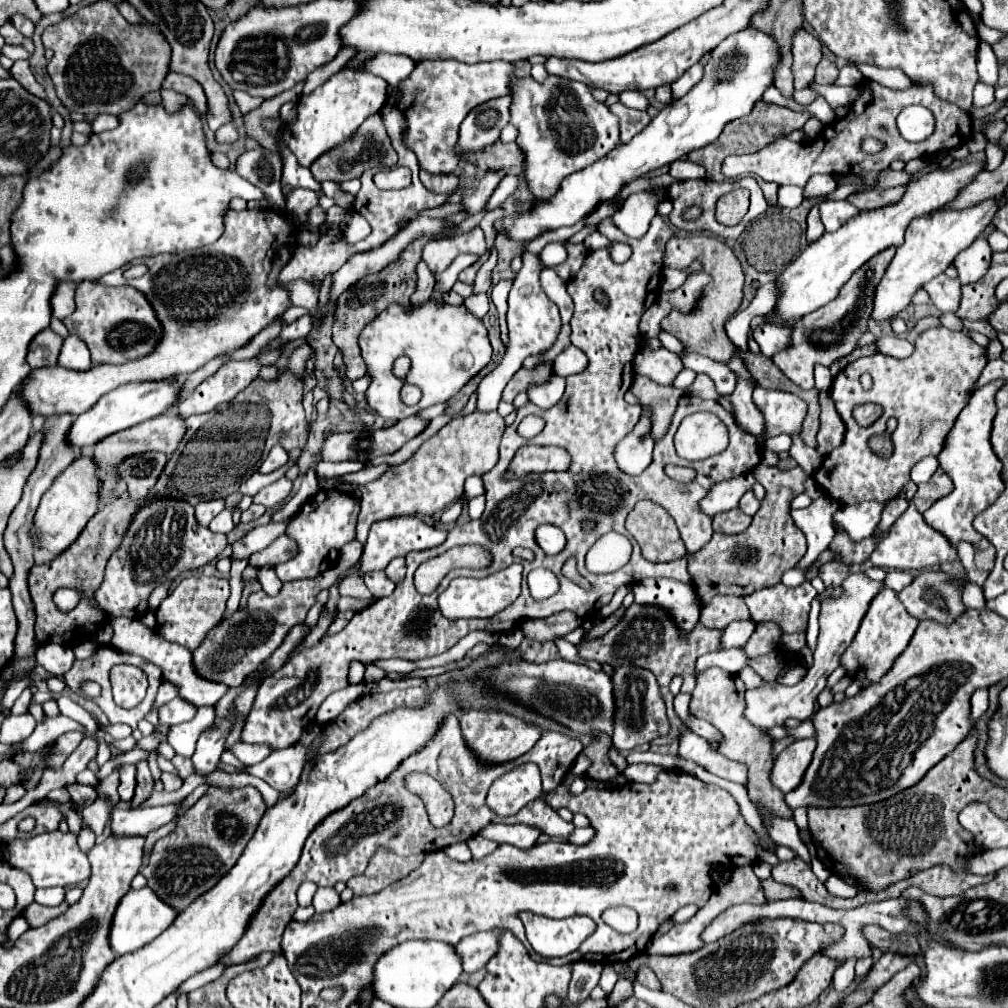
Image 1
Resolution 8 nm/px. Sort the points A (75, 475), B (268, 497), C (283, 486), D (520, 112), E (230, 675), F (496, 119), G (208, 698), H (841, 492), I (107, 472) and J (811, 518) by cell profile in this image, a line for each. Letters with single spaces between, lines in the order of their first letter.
A
B C
D
E
F
G
H
I
J

